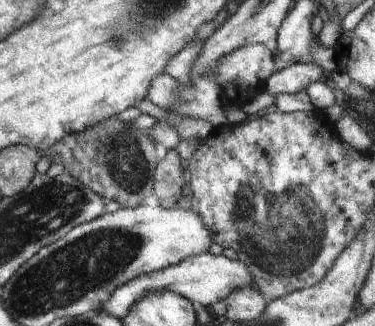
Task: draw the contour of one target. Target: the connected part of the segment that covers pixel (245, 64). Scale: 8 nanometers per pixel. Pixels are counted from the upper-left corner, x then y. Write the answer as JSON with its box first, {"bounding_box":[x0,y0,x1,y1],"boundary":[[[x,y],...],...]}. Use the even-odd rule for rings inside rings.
{"bounding_box":[213,44,275,108],"boundary":[[[249,44],[241,47],[239,51],[223,57],[217,63],[213,77],[215,77],[215,83],[221,87],[221,103],[225,107],[238,105],[241,108],[265,91],[266,81],[275,71],[272,55],[273,53],[265,45]]]}

